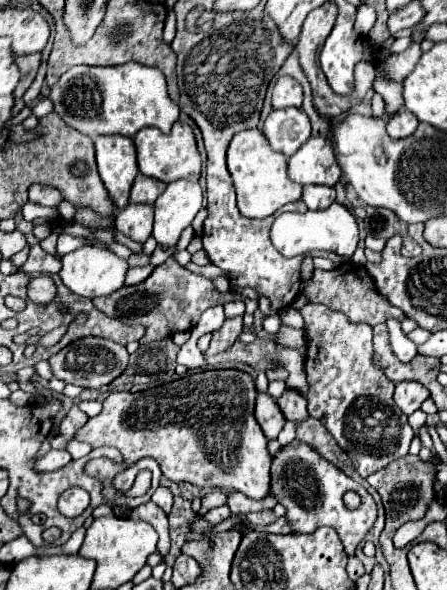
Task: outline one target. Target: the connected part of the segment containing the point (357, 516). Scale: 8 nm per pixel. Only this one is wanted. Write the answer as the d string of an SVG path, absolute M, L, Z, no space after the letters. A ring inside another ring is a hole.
M297 439L291 445L283 447L273 459L271 495L277 497L281 505L285 505L289 525L295 533L313 533L315 529L329 525L339 533L347 555L355 555L357 545L369 533L377 517L375 501L363 485L349 479L343 471L337 471L337 467L329 467L329 463L325 463L323 459L317 459L317 455L313 455L313 451L309 451L309 447L305 447L305 443ZM347 491L359 493L361 505L357 509L347 509L347 505L343 503L343 495Z

